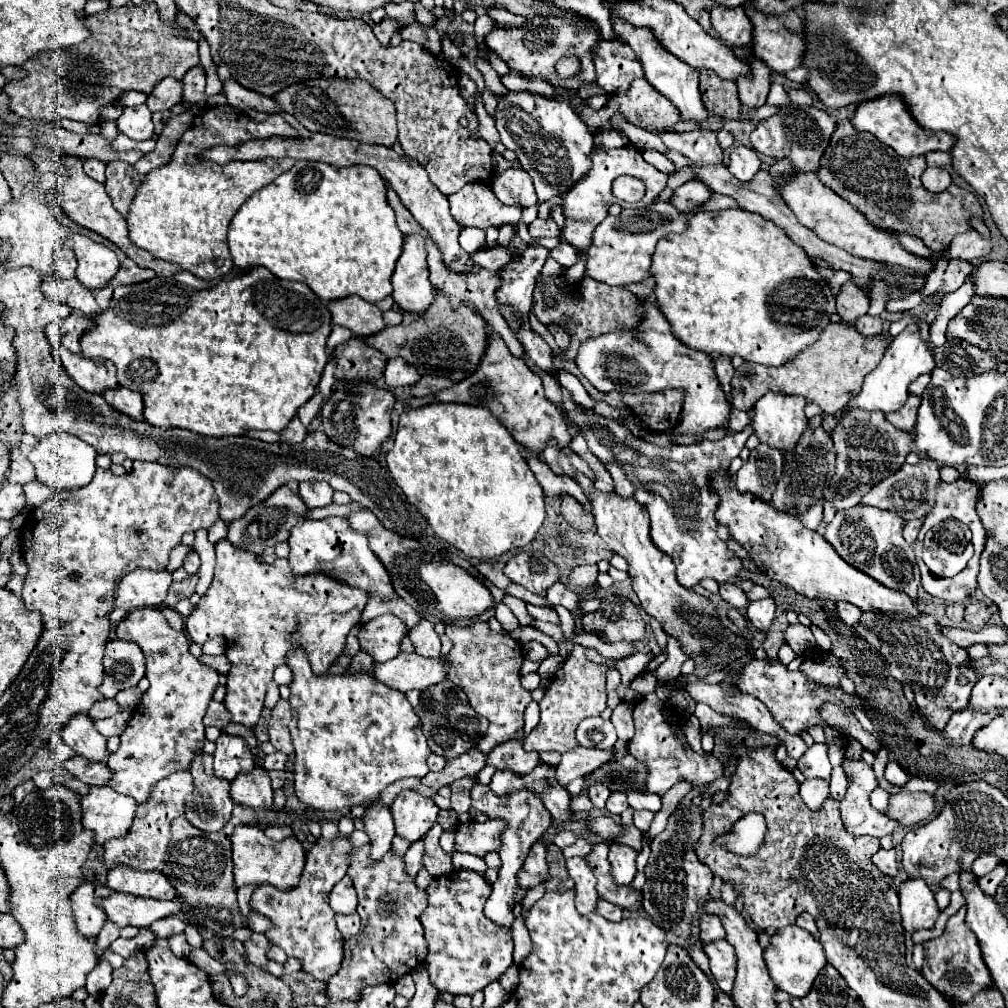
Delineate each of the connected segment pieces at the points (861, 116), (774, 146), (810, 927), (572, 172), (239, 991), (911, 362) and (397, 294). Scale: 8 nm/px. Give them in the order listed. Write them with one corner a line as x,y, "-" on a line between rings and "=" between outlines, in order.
883,95
875,101
861,103
855,109
851,123
857,131
867,131
867,133
875,135
881,143
895,149
895,153
901,155
901,157
917,157
917,155
925,155
929,151
949,151
951,143
953,143
953,135
947,135
943,131
931,133
931,131
919,127
911,119
911,113
907,113
905,103
897,95
=
785,105
781,111
765,121
759,121
751,133
751,147
757,153
763,153
773,159
789,159
799,171
819,171
819,159
829,145
829,139
835,131
835,121
821,109
815,107
797,107
=
803,913
803,915
799,915
797,917
797,921
795,921
795,925
797,927
801,927
801,929
805,929
805,931
809,931
815,939
817,939
817,925
815,925
815,921
811,919
811,915
807,915
807,913
=
509,91
505,97
497,103
497,115
495,115
497,131
501,135
501,143
505,149
511,149
517,153
517,159
521,163
521,169
529,173
539,203
549,201
553,197
565,195
581,177
585,177
591,169
591,151
593,151
593,135
583,127
583,121
577,117
577,113
569,107
569,103
563,103
559,99
547,99
543,95
535,95
529,91
=
227,971
227,975
229,975
229,981
231,981
231,985
233,985
233,993
235,993
237,997
243,997
243,995
247,993
247,983
245,983
245,979
243,979
241,975
233,973
233,971
=
903,331
899,337
893,339
893,345
885,351
879,365
865,377
865,383
863,383
861,391
847,403
847,407
843,407
841,415
847,415
853,409
881,411
881,413
897,411
899,407
903,407
903,403
909,397
909,393
907,393
909,381
917,379
923,373
929,373
933,367
935,367
935,361
931,357
931,353
927,351
925,343
921,341
921,333
919,331
917,333
=
405,235
403,251
397,259
393,277
393,299
395,303
413,313
423,313
435,299
435,291
429,281
425,237

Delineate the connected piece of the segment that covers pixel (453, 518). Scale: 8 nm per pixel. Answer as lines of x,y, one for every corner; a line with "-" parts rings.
431,403
405,411
399,417
395,443
385,455
385,461
391,477
401,487
407,501
419,509
441,539
463,551
467,557
495,559
511,549
525,547
543,525
543,491
523,459
521,447
487,407

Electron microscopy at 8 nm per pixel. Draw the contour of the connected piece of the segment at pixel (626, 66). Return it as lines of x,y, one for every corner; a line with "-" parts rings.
617,39
599,43
599,55
595,55
597,85
607,93
615,95
627,91
633,79
643,77
643,69
635,63
635,55
623,49
625,45

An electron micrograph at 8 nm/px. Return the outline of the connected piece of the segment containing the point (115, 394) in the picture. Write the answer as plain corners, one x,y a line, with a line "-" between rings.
119,387
119,391
107,391
107,395
103,395
103,397
119,413
123,413
135,421
143,419
143,399
139,399
139,395
135,395
135,391
127,391
127,389

